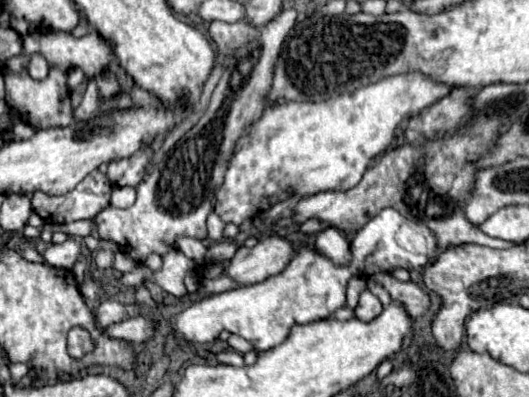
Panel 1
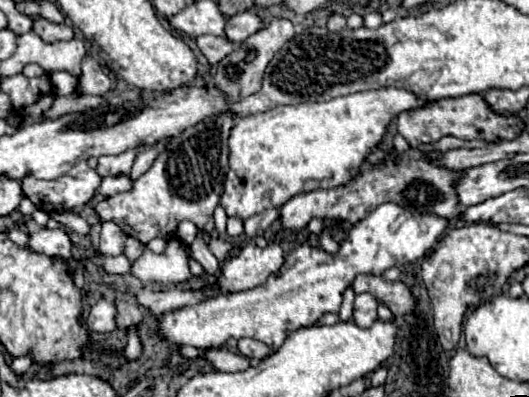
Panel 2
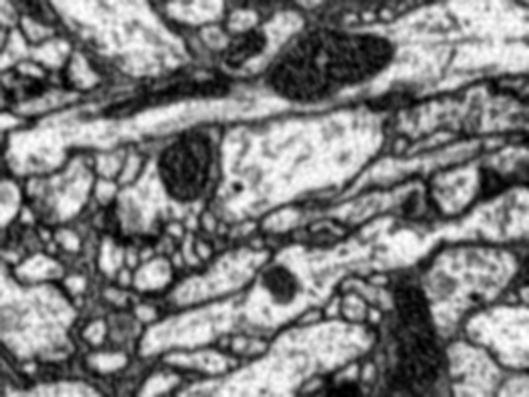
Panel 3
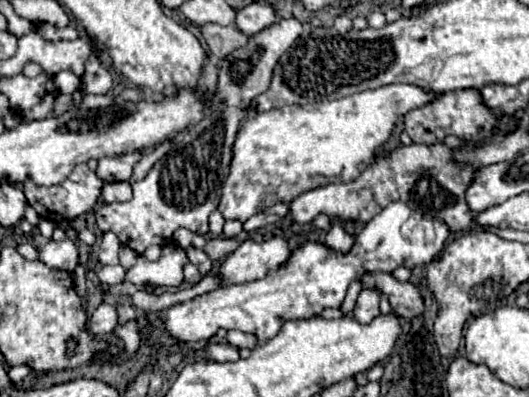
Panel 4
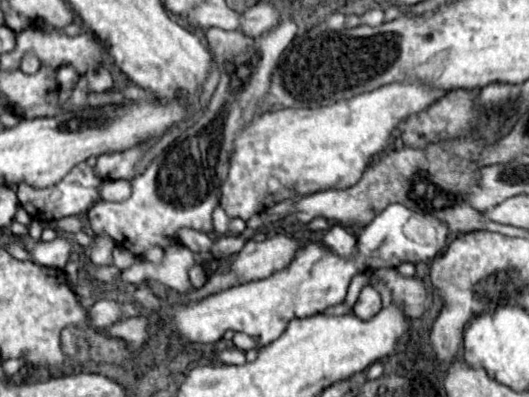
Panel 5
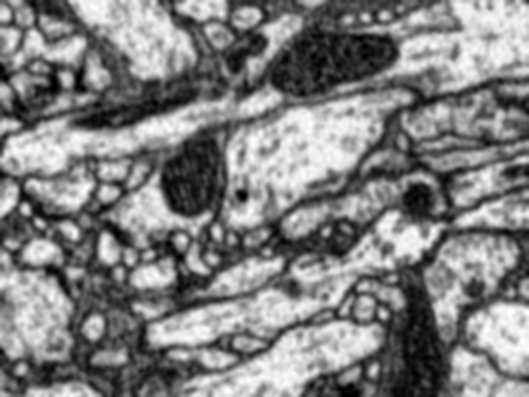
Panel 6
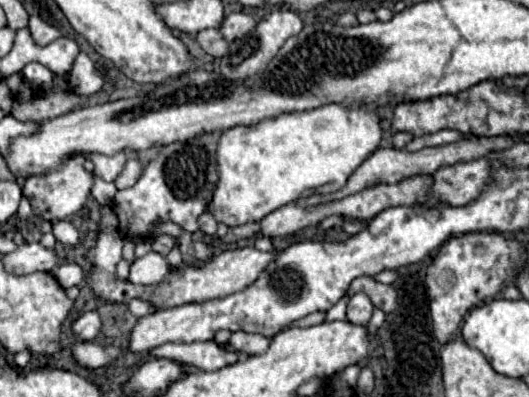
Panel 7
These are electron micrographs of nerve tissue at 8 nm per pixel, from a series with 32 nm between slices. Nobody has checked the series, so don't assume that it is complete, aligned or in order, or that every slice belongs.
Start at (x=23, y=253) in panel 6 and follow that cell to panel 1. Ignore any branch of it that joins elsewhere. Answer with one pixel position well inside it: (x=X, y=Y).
(x=62, y=256)

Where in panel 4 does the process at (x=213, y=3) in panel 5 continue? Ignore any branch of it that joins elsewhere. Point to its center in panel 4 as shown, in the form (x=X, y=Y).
(x=209, y=7)

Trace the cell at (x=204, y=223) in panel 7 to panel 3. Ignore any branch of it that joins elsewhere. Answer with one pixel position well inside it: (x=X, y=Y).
(x=209, y=223)

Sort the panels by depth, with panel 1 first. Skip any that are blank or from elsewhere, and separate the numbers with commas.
1, 5, 4, 2, 6, 3, 7

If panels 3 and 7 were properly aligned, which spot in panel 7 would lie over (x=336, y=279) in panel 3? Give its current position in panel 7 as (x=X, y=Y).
(x=347, y=279)

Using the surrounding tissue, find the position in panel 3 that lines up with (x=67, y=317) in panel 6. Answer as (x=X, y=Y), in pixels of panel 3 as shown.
(x=73, y=322)

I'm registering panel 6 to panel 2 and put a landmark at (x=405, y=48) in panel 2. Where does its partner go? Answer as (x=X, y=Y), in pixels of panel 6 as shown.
(x=415, y=42)

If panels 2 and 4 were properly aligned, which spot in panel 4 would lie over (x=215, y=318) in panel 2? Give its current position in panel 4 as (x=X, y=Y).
(x=205, y=311)

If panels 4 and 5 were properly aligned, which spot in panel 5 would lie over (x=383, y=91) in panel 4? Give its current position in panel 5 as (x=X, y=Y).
(x=379, y=94)

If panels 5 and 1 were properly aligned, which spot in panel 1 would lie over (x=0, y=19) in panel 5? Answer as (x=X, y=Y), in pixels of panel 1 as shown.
(x=5, y=22)

